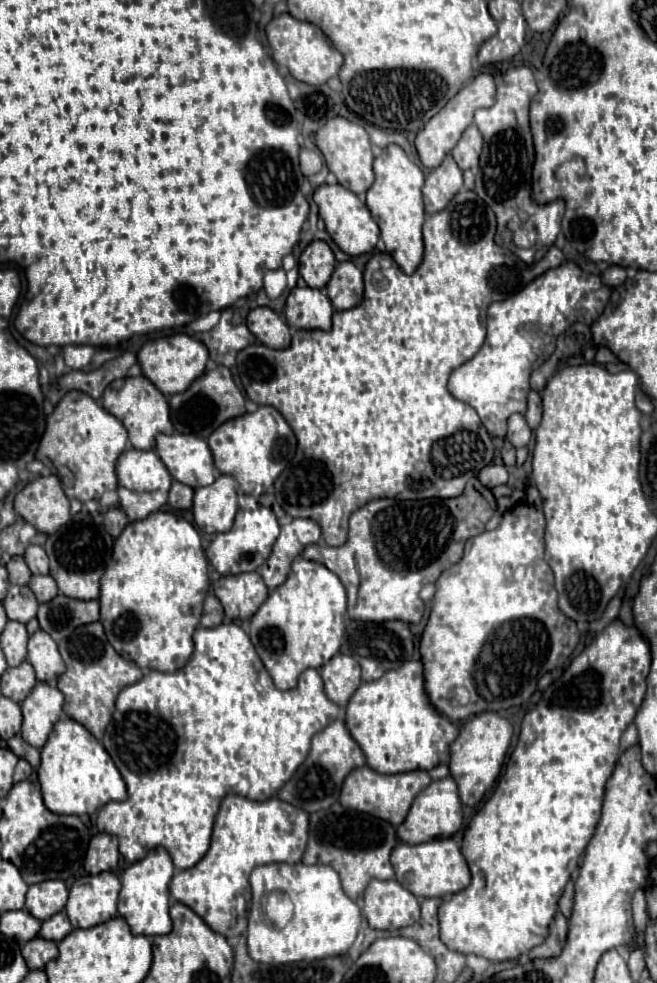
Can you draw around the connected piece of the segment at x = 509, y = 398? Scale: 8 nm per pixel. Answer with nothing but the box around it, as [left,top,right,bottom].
[449,262,611,438]

